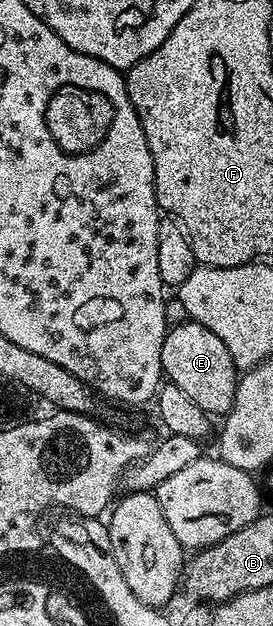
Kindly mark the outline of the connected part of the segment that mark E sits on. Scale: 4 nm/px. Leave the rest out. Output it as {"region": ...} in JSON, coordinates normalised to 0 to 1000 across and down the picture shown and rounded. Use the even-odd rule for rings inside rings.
{"region":[[[670,510],[659,519],[630,518],[604,535],[604,548],[590,554],[590,586],[601,604],[623,613],[663,618],[722,650],[758,661],[828,663],[853,650],[868,591],[861,575],[839,567],[839,558],[766,522],[736,522],[736,516]]]}

